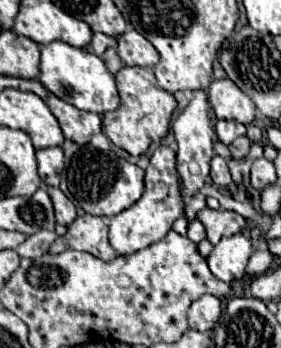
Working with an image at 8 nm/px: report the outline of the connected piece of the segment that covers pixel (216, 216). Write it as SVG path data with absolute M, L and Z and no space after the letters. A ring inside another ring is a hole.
M205 207L203 211L199 211L197 219L205 225L207 239L213 245L217 245L217 241L221 237L229 237L229 235L235 235L235 233L241 233L241 229L247 225L245 217L241 217L235 211L225 211L225 209L213 211L209 207Z

